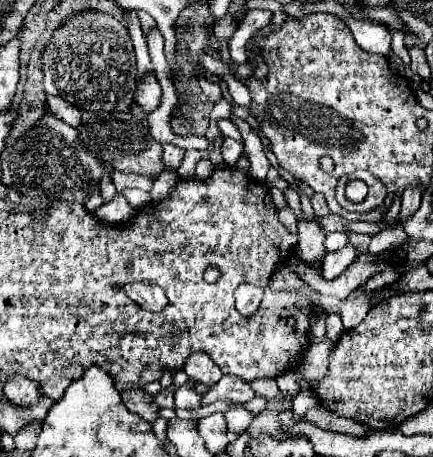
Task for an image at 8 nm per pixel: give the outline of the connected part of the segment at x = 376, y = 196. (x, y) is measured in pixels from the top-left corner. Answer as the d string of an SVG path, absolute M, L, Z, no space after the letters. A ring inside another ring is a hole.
M353 171L351 175L341 177L339 183L337 183L337 199L339 199L339 205L345 207L345 209L349 209L349 211L361 211L361 213L363 213L363 211L371 211L371 209L375 209L377 205L383 205L385 195L387 195L387 193L385 193L385 185L383 185L373 173L369 173L369 171ZM351 179L361 179L361 181L367 183L369 195L367 195L367 199L365 199L363 203L353 203L353 201L349 201L349 199L345 197L345 185L347 185Z

